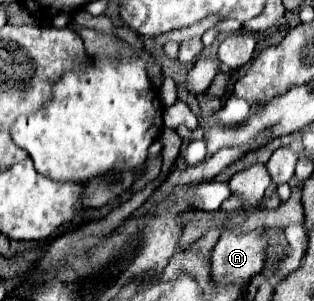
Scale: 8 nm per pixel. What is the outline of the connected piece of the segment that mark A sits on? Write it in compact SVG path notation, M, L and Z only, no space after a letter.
M224 228L212 252L212 278L218 284L246 284L264 266L268 250L266 228L234 232Z

